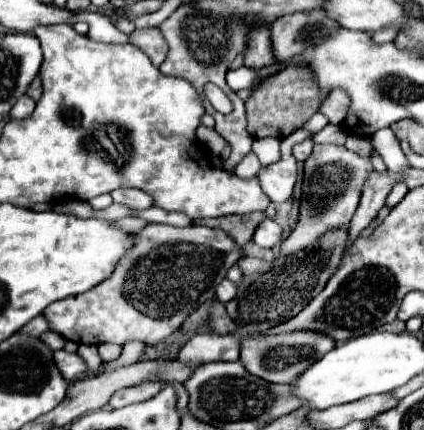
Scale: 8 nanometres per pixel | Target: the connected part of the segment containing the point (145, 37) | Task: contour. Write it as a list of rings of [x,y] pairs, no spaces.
[[[157,27],[135,29],[129,35],[129,43],[139,47],[153,61],[155,67],[159,67],[167,57],[167,43],[165,43],[165,39],[161,39],[161,33]]]

